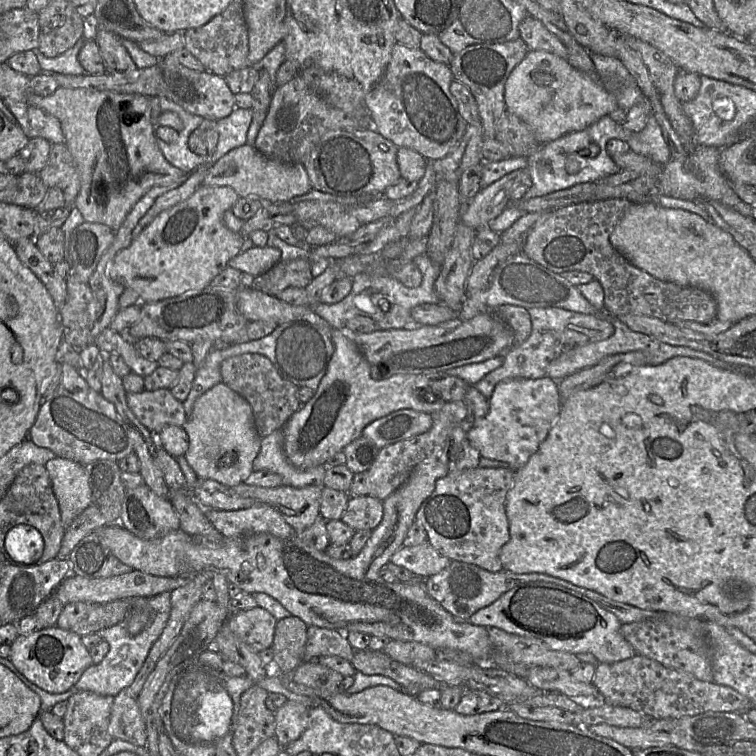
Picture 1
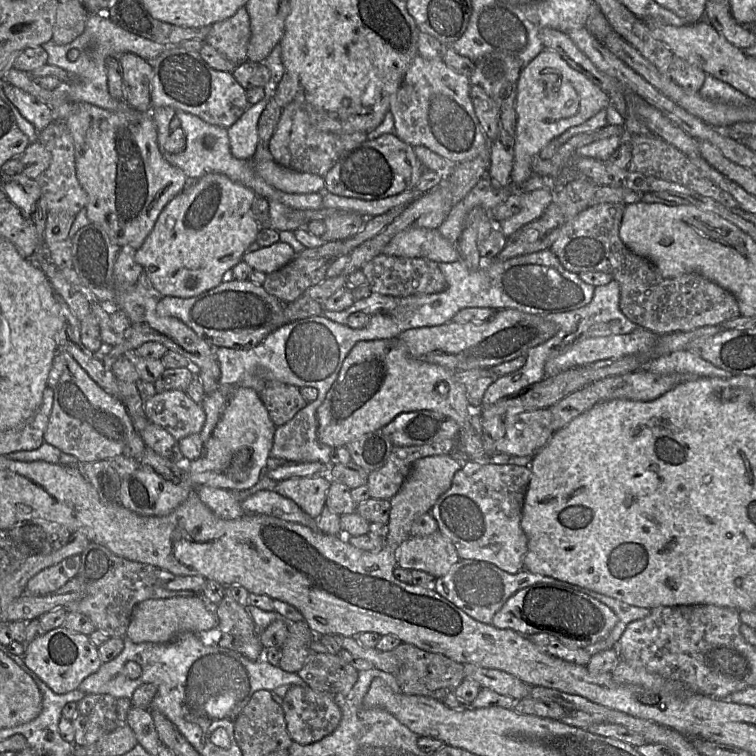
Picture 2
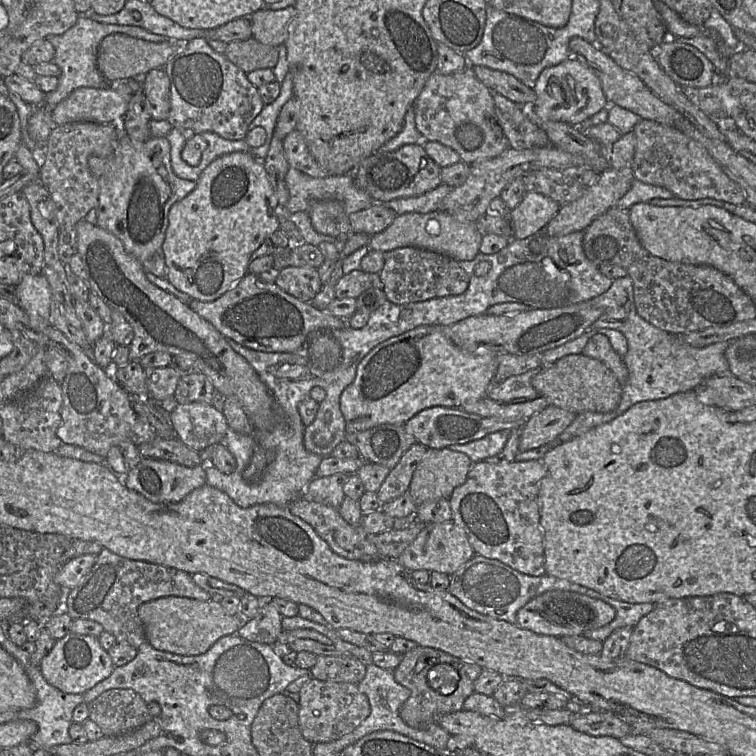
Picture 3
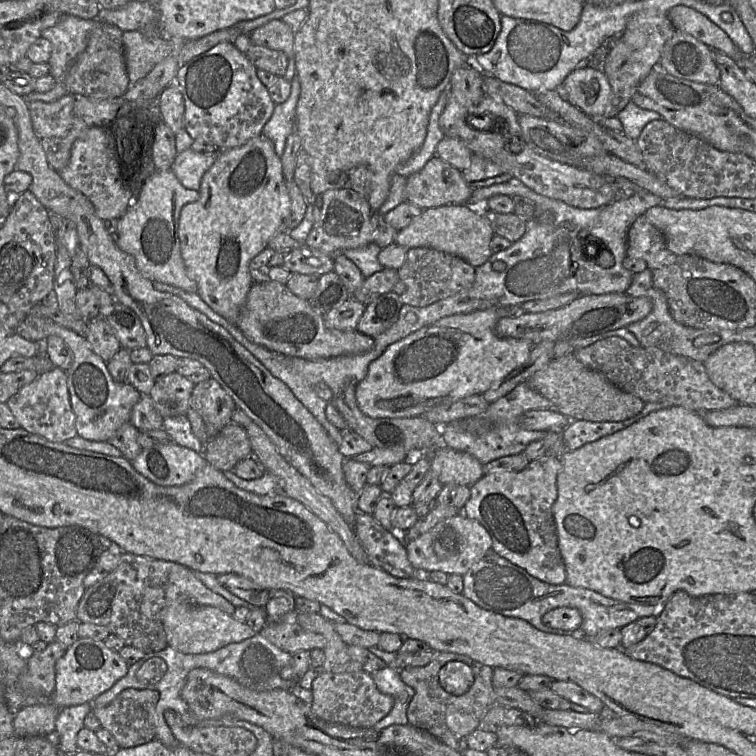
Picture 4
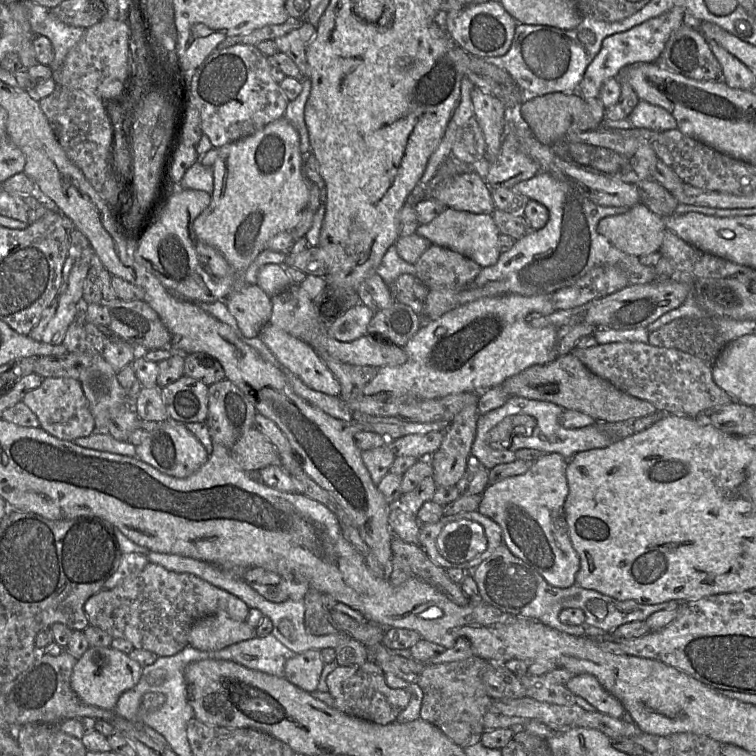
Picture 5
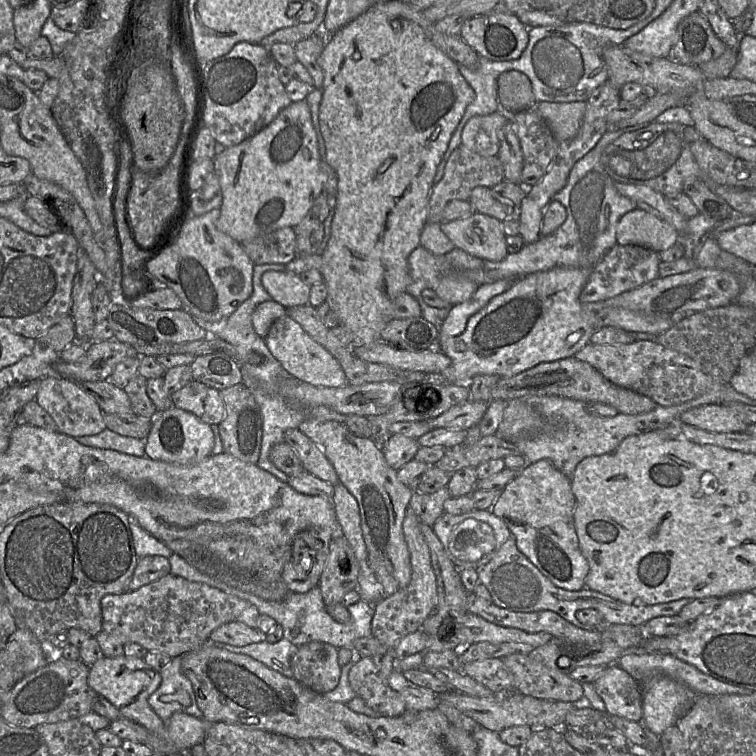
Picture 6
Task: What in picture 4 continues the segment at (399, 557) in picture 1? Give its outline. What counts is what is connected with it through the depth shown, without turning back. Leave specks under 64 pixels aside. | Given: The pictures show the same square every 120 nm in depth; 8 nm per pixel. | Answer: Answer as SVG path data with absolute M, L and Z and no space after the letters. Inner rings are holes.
M459 513L437 523L431 530L405 544L408 559L420 575L440 571L449 575L463 576L488 554L492 547L492 539L480 523Z

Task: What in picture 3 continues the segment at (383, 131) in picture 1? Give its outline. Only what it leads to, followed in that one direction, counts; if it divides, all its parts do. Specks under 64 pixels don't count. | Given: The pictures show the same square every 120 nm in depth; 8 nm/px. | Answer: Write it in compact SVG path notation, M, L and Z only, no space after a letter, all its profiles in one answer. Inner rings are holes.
M469 68L449 75L433 73L411 109L424 141L435 141L452 148L459 154L461 162L472 164L495 158L510 149L495 113L493 92Z

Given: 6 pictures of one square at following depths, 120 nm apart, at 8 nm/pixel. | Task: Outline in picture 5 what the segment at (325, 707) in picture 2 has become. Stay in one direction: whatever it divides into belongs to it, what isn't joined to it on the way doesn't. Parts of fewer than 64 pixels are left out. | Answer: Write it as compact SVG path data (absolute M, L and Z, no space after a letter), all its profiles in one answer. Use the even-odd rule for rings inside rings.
M369 660L358 666L337 667L326 678L326 684L327 692L333 697L336 709L349 716L379 725L395 722L410 701L408 692L389 688L383 670Z

